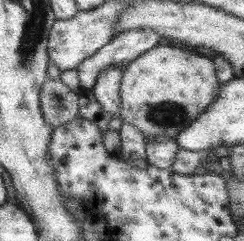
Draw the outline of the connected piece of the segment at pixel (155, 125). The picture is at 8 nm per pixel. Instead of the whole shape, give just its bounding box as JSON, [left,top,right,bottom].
[118,44,222,140]

